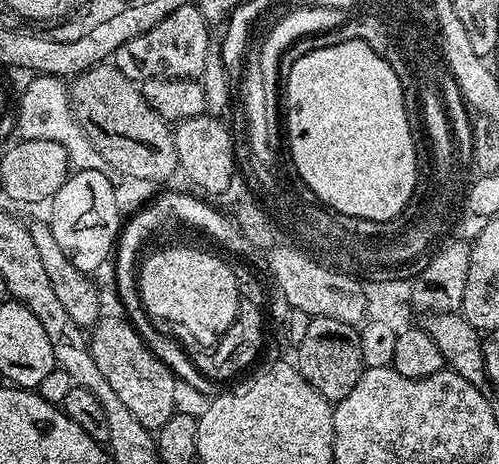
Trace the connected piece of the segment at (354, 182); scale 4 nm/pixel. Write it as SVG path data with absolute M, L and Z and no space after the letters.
M336 40L336 45L327 45L324 49L312 48L307 62L300 63L295 72L291 73L291 89L285 94L285 113L287 109L287 145L291 148L293 169L300 173L301 179L320 198L324 206L334 209L346 216L363 217L365 220L391 220L402 211L410 197L414 195L418 181L418 159L414 134L409 131L409 119L403 102L403 81L395 73L393 67L376 49L363 41Z

